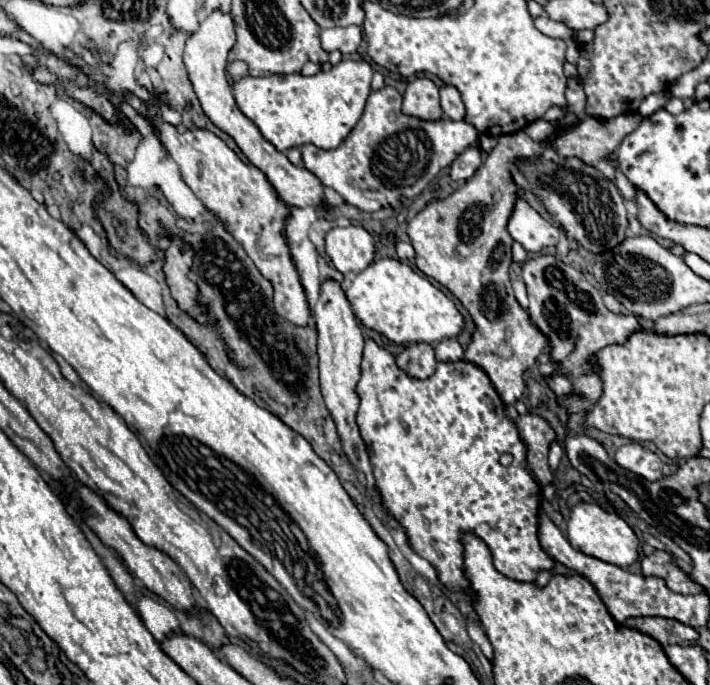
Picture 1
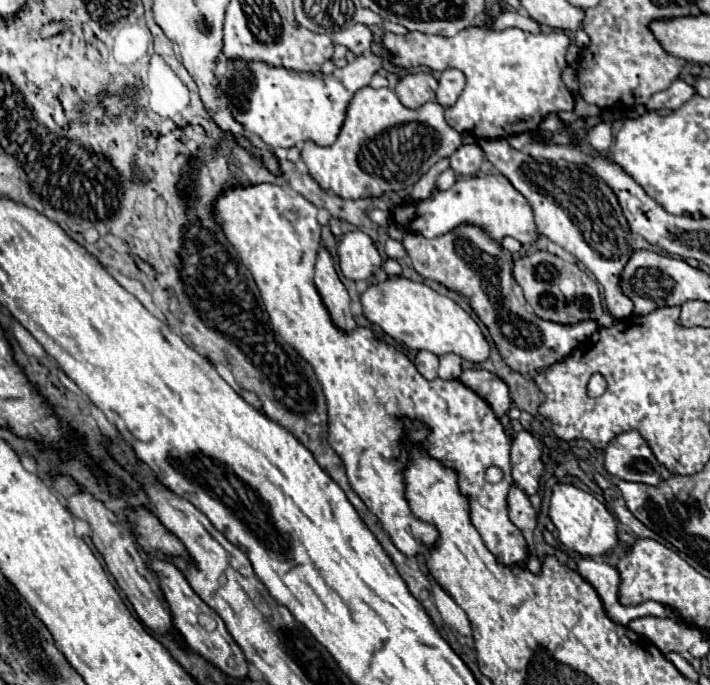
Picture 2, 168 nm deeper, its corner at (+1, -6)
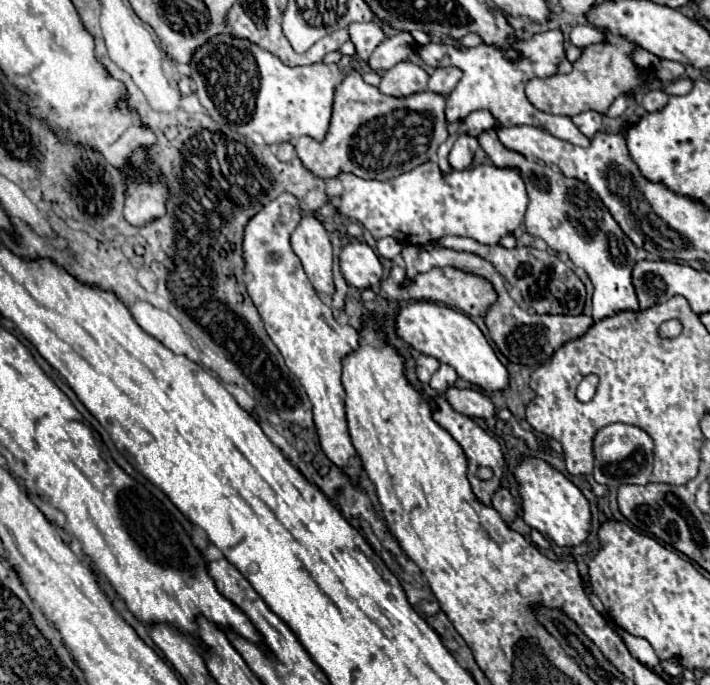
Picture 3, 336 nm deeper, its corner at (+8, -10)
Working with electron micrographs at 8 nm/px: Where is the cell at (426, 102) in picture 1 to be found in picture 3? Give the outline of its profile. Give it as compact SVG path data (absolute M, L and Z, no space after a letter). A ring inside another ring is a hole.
M398 62L382 74L382 82L378 90L388 96L410 96L414 92L422 92L428 86L428 74L424 68L412 62Z

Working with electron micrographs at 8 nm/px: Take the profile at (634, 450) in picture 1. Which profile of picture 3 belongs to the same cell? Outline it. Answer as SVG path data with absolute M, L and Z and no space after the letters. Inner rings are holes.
M608 424L594 436L594 478L598 484L618 488L620 484L648 484L652 474L652 438L638 426Z

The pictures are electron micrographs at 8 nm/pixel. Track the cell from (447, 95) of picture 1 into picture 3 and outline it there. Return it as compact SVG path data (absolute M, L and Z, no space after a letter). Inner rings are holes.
M454 66L452 68L436 68L434 74L428 80L428 88L432 92L448 96L454 90L454 86L458 84L460 78L462 78L462 70L460 68L454 68Z

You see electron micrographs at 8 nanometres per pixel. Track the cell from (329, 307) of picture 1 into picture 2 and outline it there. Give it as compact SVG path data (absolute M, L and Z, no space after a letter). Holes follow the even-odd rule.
M319 248L319 254L317 254L315 286L321 294L321 300L329 312L331 320L335 322L335 326L339 326L339 330L343 330L343 334L349 334L355 328L355 318L349 308L349 294L347 294L345 286L341 284L337 272L335 272L333 260L325 248Z

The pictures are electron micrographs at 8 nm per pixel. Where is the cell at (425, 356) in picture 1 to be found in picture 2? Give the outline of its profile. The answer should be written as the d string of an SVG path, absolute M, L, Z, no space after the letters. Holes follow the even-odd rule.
M421 350L417 356L415 356L415 368L427 378L427 380L435 380L437 378L437 366L439 366L439 358L433 354L433 352L427 352L427 350Z

